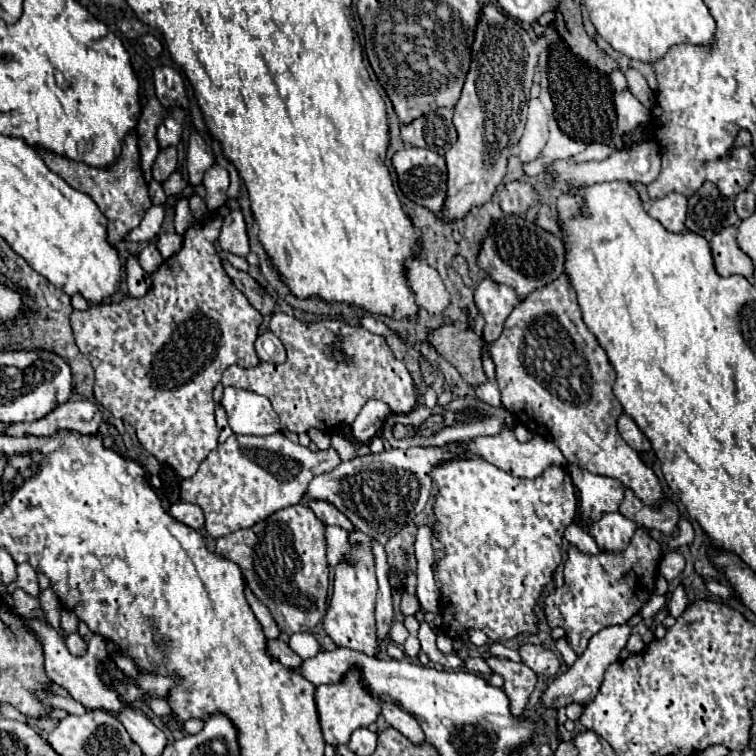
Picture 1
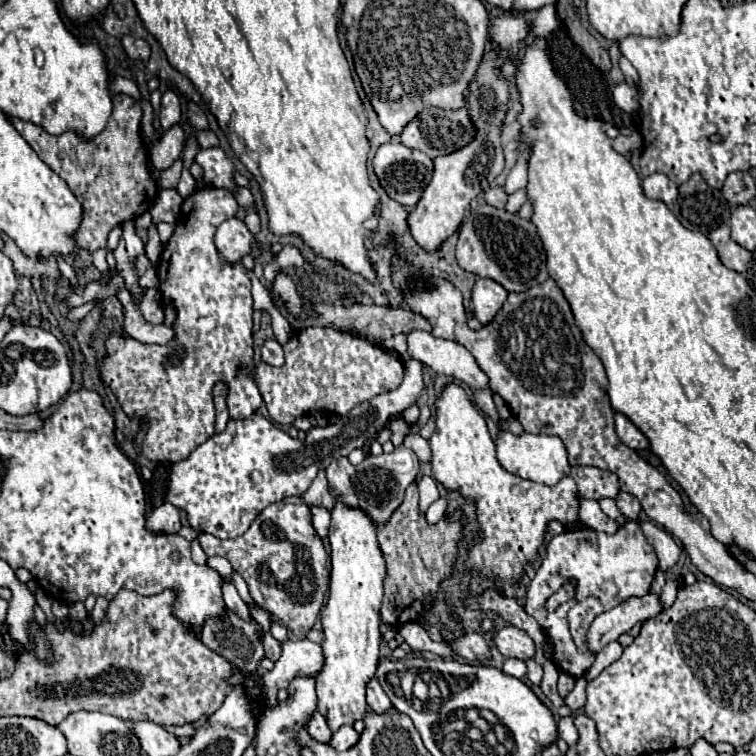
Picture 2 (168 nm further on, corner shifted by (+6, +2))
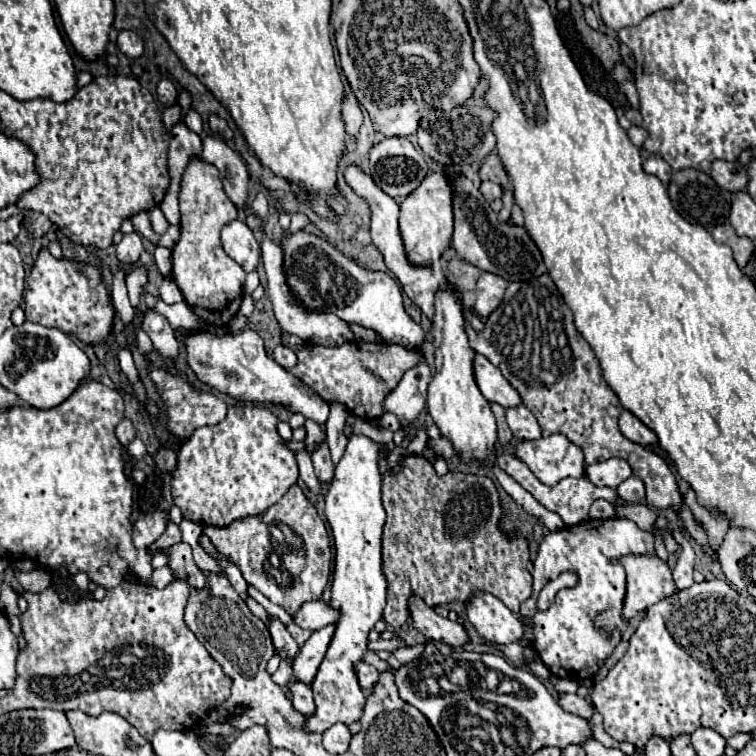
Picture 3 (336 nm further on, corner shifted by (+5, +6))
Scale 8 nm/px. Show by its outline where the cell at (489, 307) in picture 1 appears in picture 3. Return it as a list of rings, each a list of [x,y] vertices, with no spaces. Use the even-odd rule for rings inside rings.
[[[483,272],[477,280],[477,288],[475,288],[475,294],[477,294],[477,302],[473,306],[473,310],[481,316],[481,318],[487,318],[503,300],[503,292],[507,288],[507,282],[495,274],[489,274],[489,272]]]

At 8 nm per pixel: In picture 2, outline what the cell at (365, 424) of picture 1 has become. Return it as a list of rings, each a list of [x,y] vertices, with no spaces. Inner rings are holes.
[[[408,360],[404,380],[396,390],[362,402],[334,424],[310,428],[304,442],[290,438],[258,412],[244,420],[228,420],[224,432],[210,436],[188,458],[172,466],[166,500],[184,512],[196,532],[208,532],[216,538],[236,538],[250,528],[268,504],[286,496],[302,496],[318,470],[340,456],[348,456],[356,448],[364,448],[390,418],[400,416],[416,404],[422,390],[422,362]]]

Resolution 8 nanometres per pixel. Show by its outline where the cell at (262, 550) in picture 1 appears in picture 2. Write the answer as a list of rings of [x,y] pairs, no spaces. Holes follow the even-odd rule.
[[[290,496],[264,508],[252,526],[238,538],[220,540],[212,534],[198,534],[198,542],[208,556],[226,558],[248,584],[252,600],[268,610],[294,636],[302,638],[314,626],[324,604],[330,572],[326,568],[326,548],[312,526],[312,514],[302,496]]]

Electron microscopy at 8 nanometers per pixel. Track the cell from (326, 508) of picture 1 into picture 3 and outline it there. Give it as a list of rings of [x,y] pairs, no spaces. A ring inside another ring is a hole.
[[[323,444],[311,458],[313,458],[315,474],[317,474],[317,478],[321,480],[321,484],[329,484],[331,478],[333,478],[333,470],[335,470],[335,466],[333,466],[333,462],[331,462],[327,444]]]

